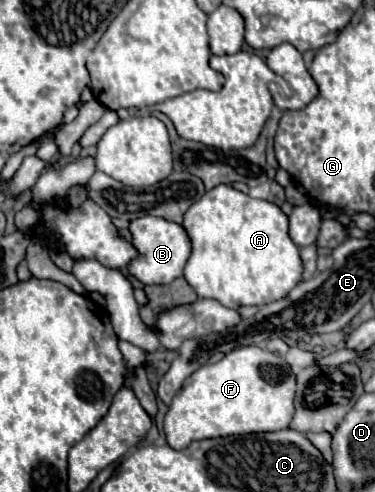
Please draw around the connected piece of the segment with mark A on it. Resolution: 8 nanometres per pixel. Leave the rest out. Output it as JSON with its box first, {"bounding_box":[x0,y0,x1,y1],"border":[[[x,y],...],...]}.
{"bounding_box":[182,184,300,308],"border":[[[220,184],[208,190],[186,210],[182,228],[186,230],[192,244],[192,254],[184,266],[184,278],[198,294],[198,298],[218,300],[226,308],[262,306],[284,298],[300,282],[300,248],[288,236],[288,216],[268,200],[250,198],[232,186]]]}

